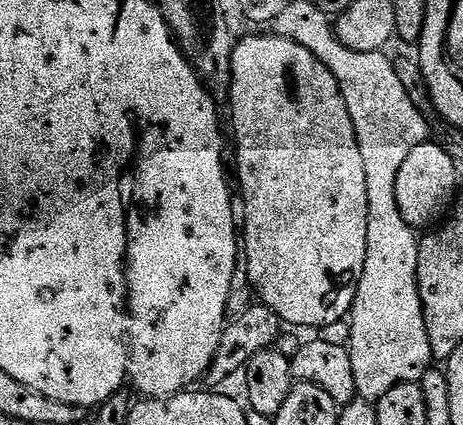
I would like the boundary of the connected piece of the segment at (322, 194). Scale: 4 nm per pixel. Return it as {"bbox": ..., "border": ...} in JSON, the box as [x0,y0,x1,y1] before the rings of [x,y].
{"bbox":[230,33,368,327],"border":[[[277,33],[270,35],[246,35],[234,44],[232,69],[230,70],[230,119],[234,122],[234,147],[238,150],[238,187],[242,190],[240,207],[246,210],[244,223],[244,254],[248,259],[248,277],[253,294],[263,304],[274,310],[283,324],[294,327],[332,325],[332,321],[346,319],[354,303],[360,277],[364,273],[364,257],[368,257],[368,176],[364,173],[364,157],[360,157],[360,145],[356,141],[356,129],[348,113],[348,105],[342,96],[336,77],[311,51],[296,41]]]}

